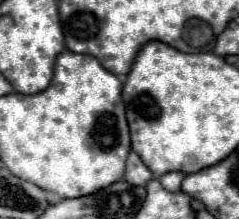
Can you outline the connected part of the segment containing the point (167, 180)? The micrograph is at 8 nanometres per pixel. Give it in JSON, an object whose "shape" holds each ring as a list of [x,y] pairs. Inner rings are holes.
{"shape":[[[168,172],[168,174],[164,174],[164,176],[160,178],[160,184],[162,184],[168,192],[176,192],[176,190],[180,190],[182,180],[184,180],[184,174],[182,174],[182,172]]]}

